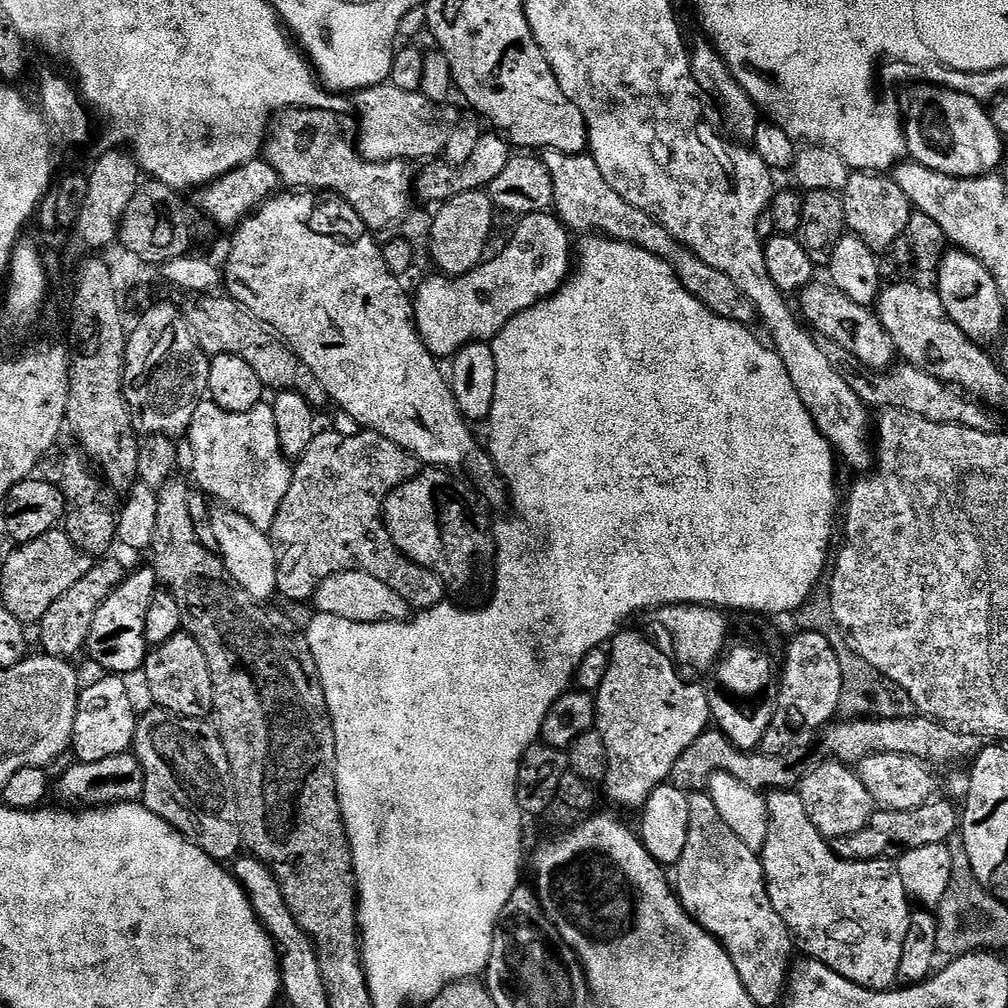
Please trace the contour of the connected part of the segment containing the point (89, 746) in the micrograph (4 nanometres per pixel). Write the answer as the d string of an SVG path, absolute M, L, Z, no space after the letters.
M111 674L102 678L104 679L90 687L87 685L80 693L70 745L79 763L100 762L113 757L114 754L129 751L135 743L138 712L134 710L130 692L125 684L127 681L119 675Z

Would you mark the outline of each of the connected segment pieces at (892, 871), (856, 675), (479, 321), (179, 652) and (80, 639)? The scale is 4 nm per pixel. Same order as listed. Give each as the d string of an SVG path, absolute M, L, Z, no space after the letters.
M772 790L767 793L768 801L768 829L766 830L766 840L764 847L760 849L758 855L760 857L760 865L764 868L764 881L766 882L766 890L770 902L774 906L774 910L778 914L778 918L782 918L782 922L788 927L792 933L795 943L804 947L803 955L805 957L822 962L850 982L869 988L872 992L887 992L897 983L898 980L898 962L902 962L902 942L906 942L907 928L911 924L913 911L908 908L910 905L910 897L906 889L903 888L902 878L899 877L897 865L892 860L843 860L834 854L829 841L814 826L814 822L810 822L810 818L806 814L806 806L802 806L802 798L799 791L796 790Z
M827 591L813 592L795 613L794 619L805 632L827 634L830 646L838 654L838 662L842 666L842 698L839 711L845 717L853 720L906 719L913 715L912 699L897 684L887 680L878 670L874 670L874 666L870 666L870 662L863 660L854 649L849 648L847 639L839 631L833 630L832 603L828 600Z
M535 212L519 217L515 221L516 229L508 240L508 245L496 257L485 259L474 271L464 276L445 276L435 274L416 292L414 296L414 319L422 342L433 356L451 358L465 348L467 344L491 342L509 324L515 316L532 308L539 300L547 300L563 286L574 264L574 248L568 245L570 232L555 215L548 212Z
M182 630L174 634L174 638L155 645L144 660L143 674L157 709L191 720L208 720L211 717L214 682L210 678L210 666L206 666L206 654L202 654L202 646L194 642L189 632Z
M104 558L93 563L92 569L84 577L79 578L74 586L63 594L47 610L45 616L38 623L40 630L40 644L43 655L53 656L59 660L71 661L72 656L76 656L85 651L88 647L88 635L94 623L94 616L106 598L125 580L126 569L120 560Z

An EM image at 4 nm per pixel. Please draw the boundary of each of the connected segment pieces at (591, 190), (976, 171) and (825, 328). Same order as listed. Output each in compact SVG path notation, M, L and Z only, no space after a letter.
M548 150L543 153L542 161L552 176L555 215L573 233L597 232L610 240L621 240L623 244L638 246L666 261L686 291L694 298L698 298L698 302L702 302L702 306L706 306L714 314L745 326L751 325L753 323L751 320L757 319L756 309L745 301L738 286L734 286L734 282L730 282L730 278L726 278L722 270L714 270L714 266L706 266L706 262L702 262L690 249L679 244L654 217L638 210L638 206L630 206L626 198L614 194L610 182L602 178L591 155L571 156L565 152Z
M916 82L916 85L902 96L902 123L904 137L908 143L907 155L913 161L935 172L952 176L955 180L969 180L975 176L987 176L997 171L1004 156L1005 137L994 126L989 109L981 101L966 94L951 92L937 84Z
M828 282L809 284L799 293L798 300L800 300L798 312L806 321L807 327L819 333L828 344L842 346L846 354L854 354L858 362L876 372L885 371L897 363L898 353L894 342L890 334L886 334L886 326L882 326L882 322L871 307L864 307L852 301Z

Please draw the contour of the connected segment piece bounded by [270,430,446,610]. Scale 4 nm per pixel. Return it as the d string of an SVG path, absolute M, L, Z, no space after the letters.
M335 430L317 431L310 446L306 446L306 454L295 461L290 490L286 490L286 498L282 498L282 506L270 529L270 539L276 551L279 595L288 600L311 601L316 587L326 578L339 572L365 572L386 582L394 594L402 594L409 609L427 610L445 603L444 583L433 572L401 554L384 525L384 503L388 495L406 481L414 479L421 470L422 465L416 457L377 432L361 430L354 437L344 437Z

